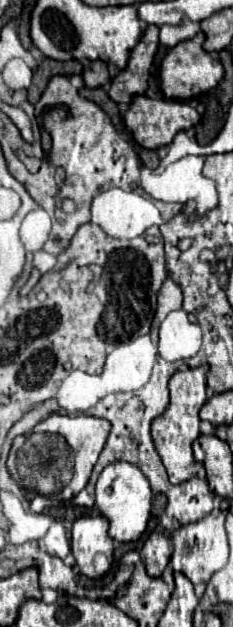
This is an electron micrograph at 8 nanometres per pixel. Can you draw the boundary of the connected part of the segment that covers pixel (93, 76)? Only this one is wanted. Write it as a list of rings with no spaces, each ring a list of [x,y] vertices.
[[[90,61],[88,69],[84,69],[82,79],[86,87],[102,87],[110,81],[110,71],[104,61]]]

